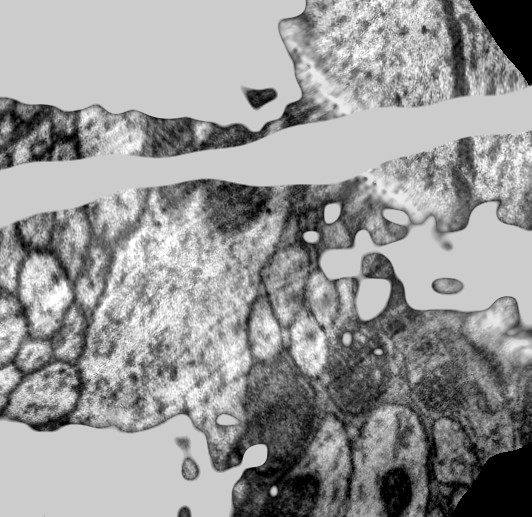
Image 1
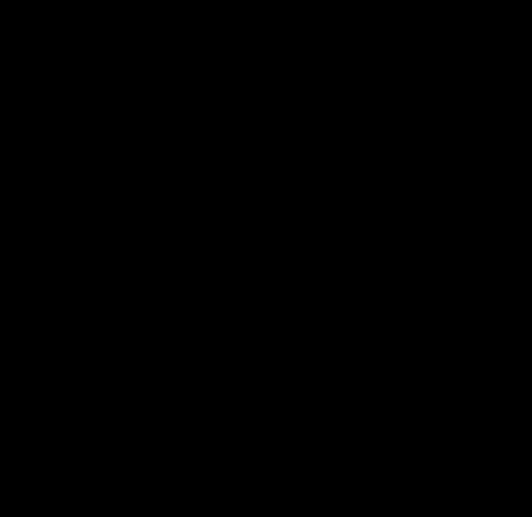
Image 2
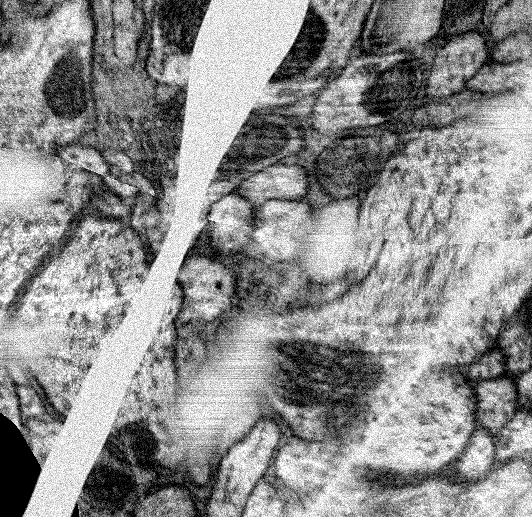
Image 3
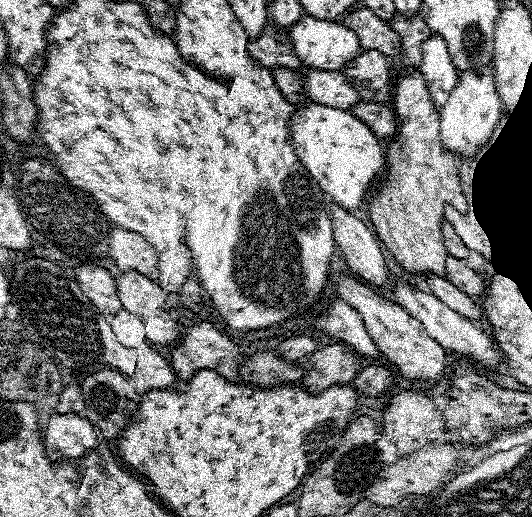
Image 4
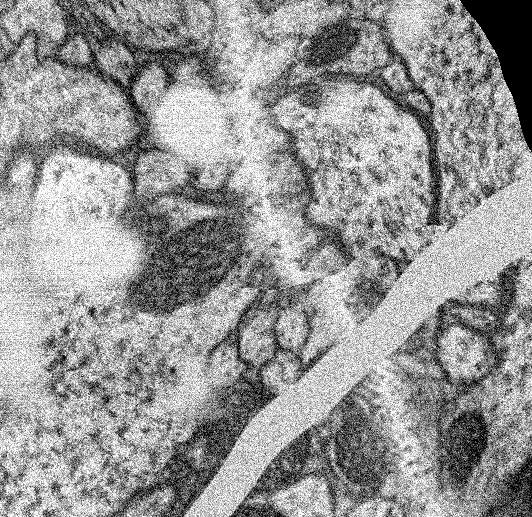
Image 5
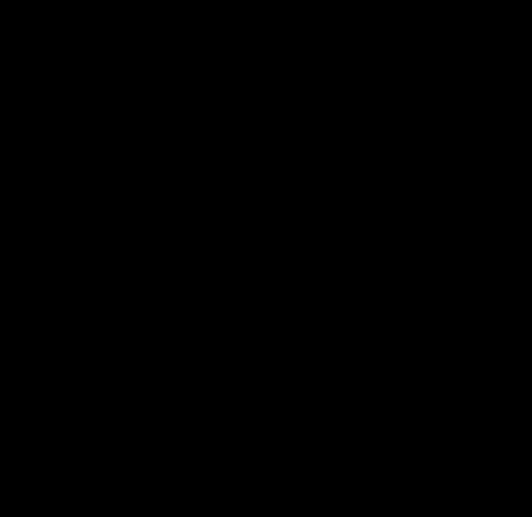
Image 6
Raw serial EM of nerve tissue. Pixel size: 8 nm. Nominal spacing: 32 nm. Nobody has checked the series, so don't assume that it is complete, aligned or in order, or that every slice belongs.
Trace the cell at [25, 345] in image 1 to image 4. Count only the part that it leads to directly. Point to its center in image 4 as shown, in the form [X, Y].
[284, 9]

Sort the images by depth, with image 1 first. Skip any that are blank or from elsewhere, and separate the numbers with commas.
1, 4, 5, 3

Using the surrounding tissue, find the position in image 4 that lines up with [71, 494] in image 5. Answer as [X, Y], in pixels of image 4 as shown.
[76, 68]

